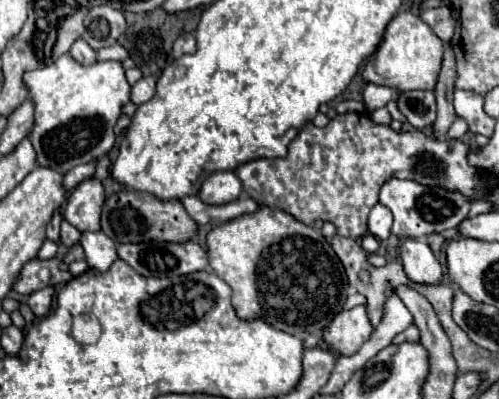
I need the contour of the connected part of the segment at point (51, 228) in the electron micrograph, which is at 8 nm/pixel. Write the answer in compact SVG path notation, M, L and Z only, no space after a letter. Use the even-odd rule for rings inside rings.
M56 212L56 214L52 216L52 220L48 222L48 226L46 226L48 240L54 240L54 242L58 242L58 234L60 234L60 220L62 220L62 214L60 214L60 212Z

